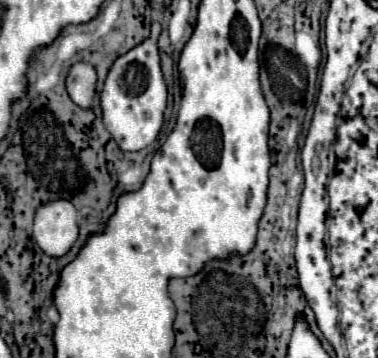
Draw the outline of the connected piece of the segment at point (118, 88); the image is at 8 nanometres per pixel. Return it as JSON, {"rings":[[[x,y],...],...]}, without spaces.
{"rings":[[[152,23],[152,37],[142,45],[134,47],[124,57],[118,57],[106,77],[104,89],[100,93],[102,119],[114,141],[122,151],[140,151],[148,147],[160,133],[164,123],[168,87],[160,67],[160,53],[156,47],[156,37],[160,35],[162,25]]]}

